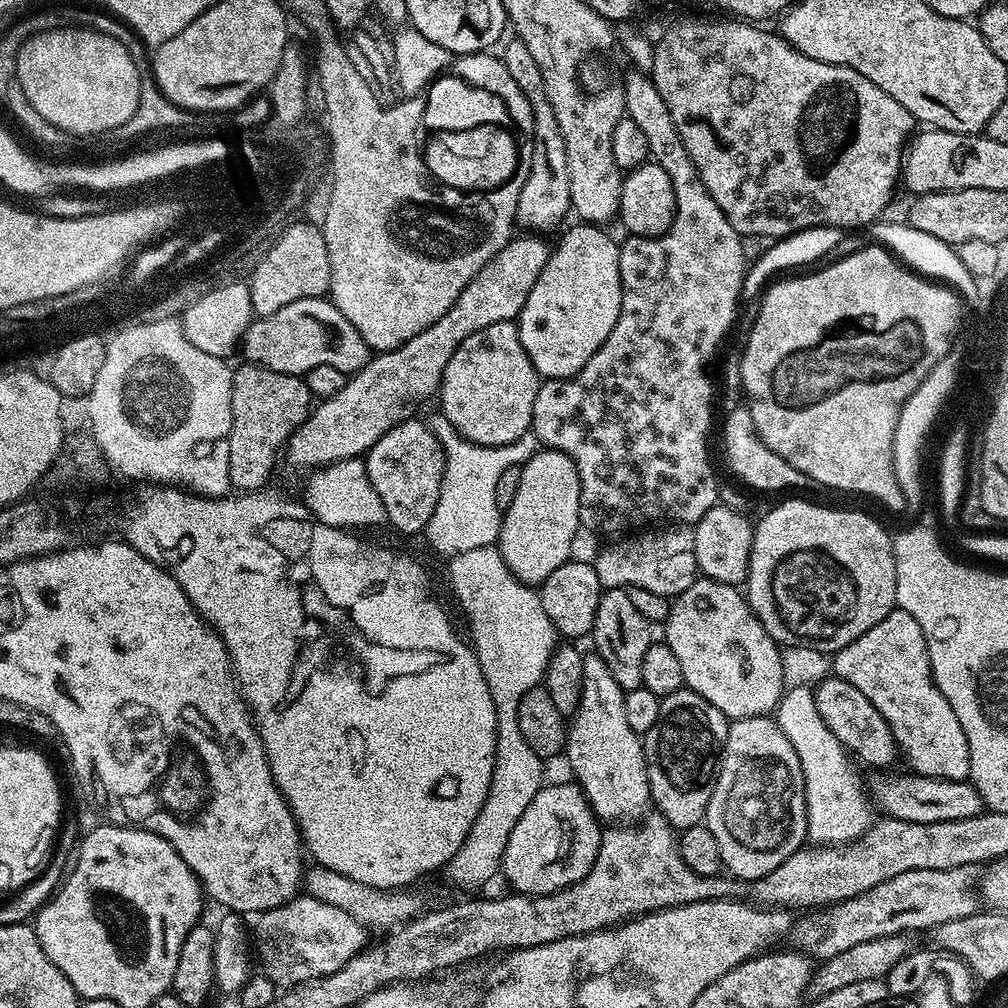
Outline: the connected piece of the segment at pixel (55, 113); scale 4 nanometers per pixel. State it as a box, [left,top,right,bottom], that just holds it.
[15,28,140,137]

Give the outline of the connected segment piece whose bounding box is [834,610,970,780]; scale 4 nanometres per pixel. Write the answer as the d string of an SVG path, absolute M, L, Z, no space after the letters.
M899 610L886 614L882 622L870 626L866 634L835 653L834 660L835 675L850 682L850 686L858 686L874 702L878 714L886 718L899 755L915 775L968 780L970 746L962 722L958 722L958 714L950 710L950 702L946 702L934 682L922 626L910 614Z

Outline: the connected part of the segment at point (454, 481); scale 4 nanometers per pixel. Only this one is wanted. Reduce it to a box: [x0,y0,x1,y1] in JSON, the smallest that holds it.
[426,414,538,548]

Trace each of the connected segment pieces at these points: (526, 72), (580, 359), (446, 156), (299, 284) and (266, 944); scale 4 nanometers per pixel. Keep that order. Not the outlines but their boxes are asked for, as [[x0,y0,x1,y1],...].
[[502,38,572,234],[518,222,622,380],[422,124,516,192],[248,222,332,318],[250,894,369,989]]

